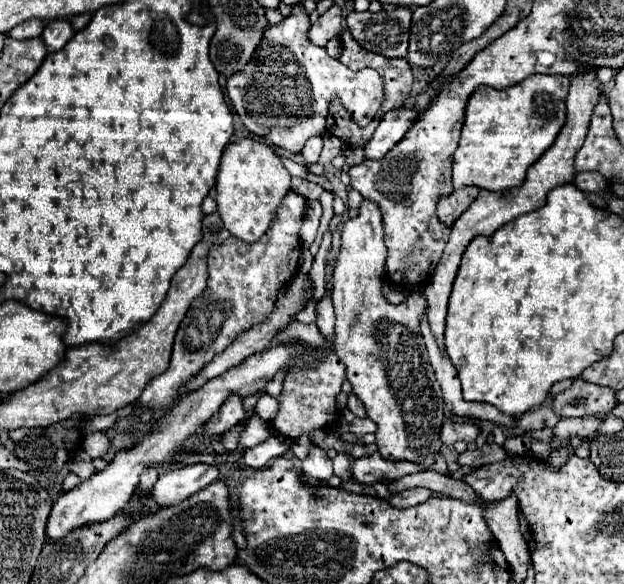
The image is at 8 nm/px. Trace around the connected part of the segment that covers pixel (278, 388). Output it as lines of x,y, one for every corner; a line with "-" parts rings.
280,371
280,373
277,373
276,377
274,377
274,379
272,379
272,381
270,381
270,383
266,386
265,392
272,395
272,397
278,397
282,391
285,376
285,371

